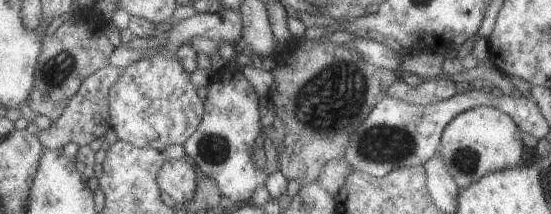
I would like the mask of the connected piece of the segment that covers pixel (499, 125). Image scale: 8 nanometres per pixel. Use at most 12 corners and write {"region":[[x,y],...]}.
{"region":[[479,106],[451,118],[440,154],[460,190],[517,165],[522,134]]}

